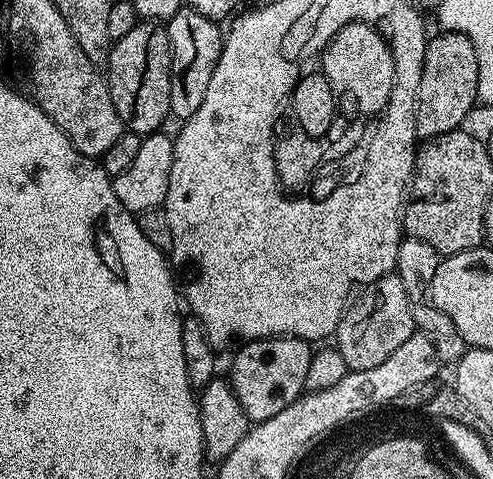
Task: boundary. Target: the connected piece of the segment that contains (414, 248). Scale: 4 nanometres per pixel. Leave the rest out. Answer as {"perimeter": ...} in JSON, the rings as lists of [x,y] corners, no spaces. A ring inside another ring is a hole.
{"perimeter":[[[405,236],[398,247],[395,272],[402,279],[402,287],[406,287],[406,295],[412,308],[417,330],[425,333],[430,339],[430,343],[434,343],[434,351],[441,363],[452,367],[462,359],[466,346],[462,335],[458,335],[458,327],[454,327],[454,323],[450,323],[450,319],[446,315],[442,315],[442,311],[438,311],[438,307],[432,304],[428,292],[428,283],[434,279],[434,271],[438,271],[438,263],[441,260],[442,255],[438,251],[434,251],[434,247],[430,247],[430,243]]]}

